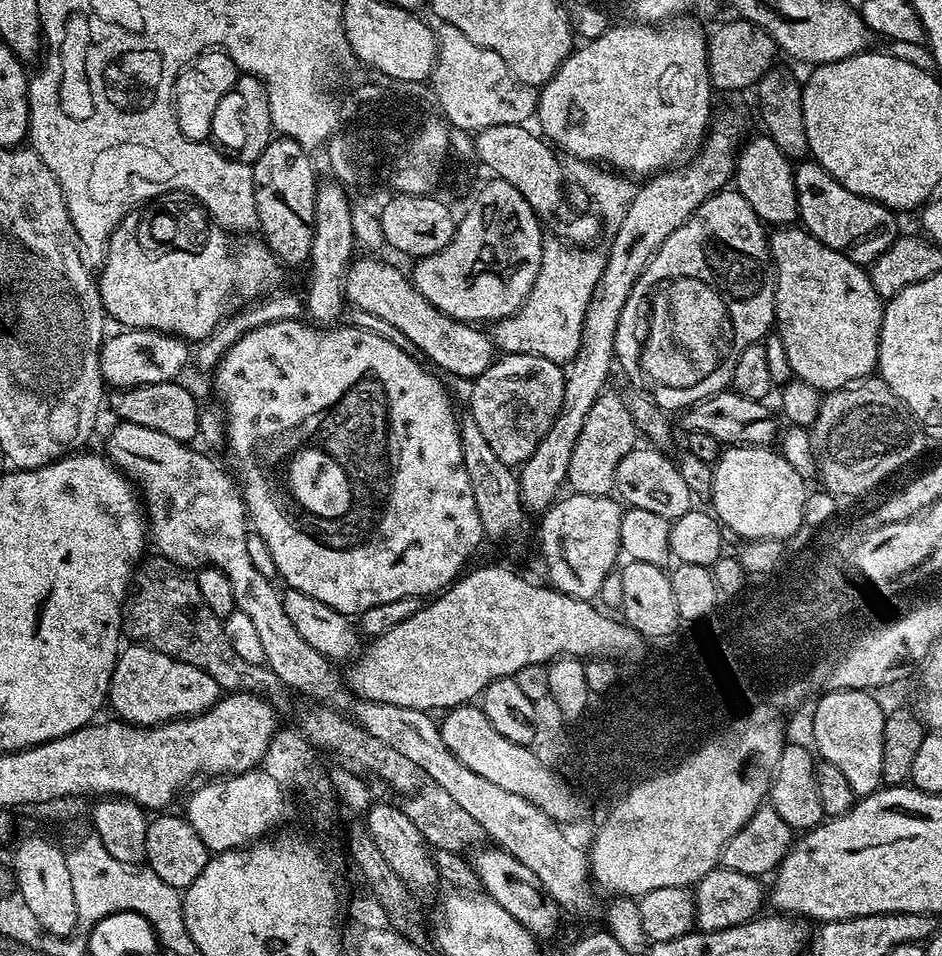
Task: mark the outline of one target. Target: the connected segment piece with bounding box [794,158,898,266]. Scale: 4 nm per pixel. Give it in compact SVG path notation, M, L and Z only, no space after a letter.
M808 158L795 165L794 186L798 194L798 210L800 211L798 220L804 231L821 240L826 246L830 246L830 250L838 250L838 254L850 258L850 262L861 266L871 266L896 241L898 235L897 213L878 202L867 200L858 194L850 194L850 190L846 190L846 186L842 186L842 182L835 180L815 160Z

